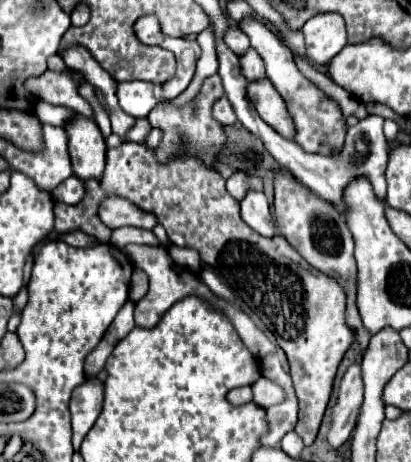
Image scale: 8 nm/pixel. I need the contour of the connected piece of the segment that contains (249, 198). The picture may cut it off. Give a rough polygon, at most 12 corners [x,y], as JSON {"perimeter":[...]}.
{"perimeter":[[246,191],[242,219],[260,235],[276,233],[264,193]]}

